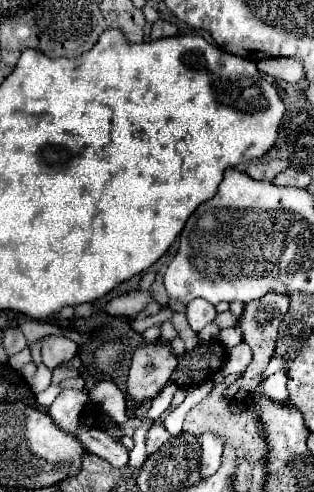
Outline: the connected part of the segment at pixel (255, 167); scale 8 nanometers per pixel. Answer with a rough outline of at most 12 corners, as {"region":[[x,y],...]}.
{"region":[[273,158],[253,162],[247,174],[255,180],[273,180],[289,166],[287,160]]}

